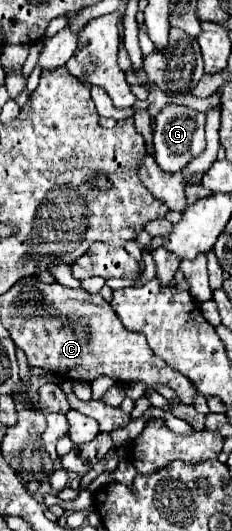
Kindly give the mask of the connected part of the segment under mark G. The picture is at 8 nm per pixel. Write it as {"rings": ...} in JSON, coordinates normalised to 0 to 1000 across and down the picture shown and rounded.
{"rings":[[[716,196],[707,207],[672,218],[672,241],[664,241],[664,298],[681,313],[716,328],[759,328],[784,324],[819,301],[862,294],[888,275],[879,260],[879,215],[845,211],[810,200],[767,200],[767,196]]]}

